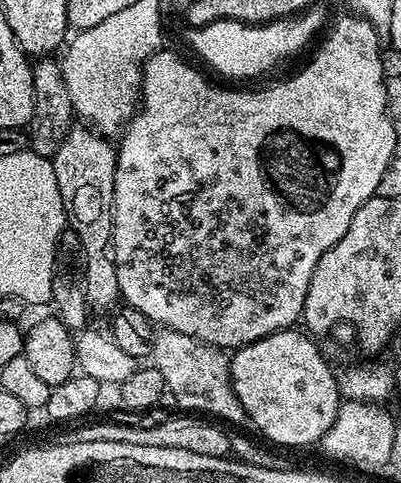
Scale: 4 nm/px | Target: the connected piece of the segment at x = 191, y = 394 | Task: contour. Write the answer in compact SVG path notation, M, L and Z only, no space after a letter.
M162 328L154 336L152 366L160 372L160 376L164 376L166 389L174 395L179 411L197 412L214 420L223 418L226 422L247 421L244 408L230 383L227 351L206 342L195 342L192 336L184 336L184 332Z

